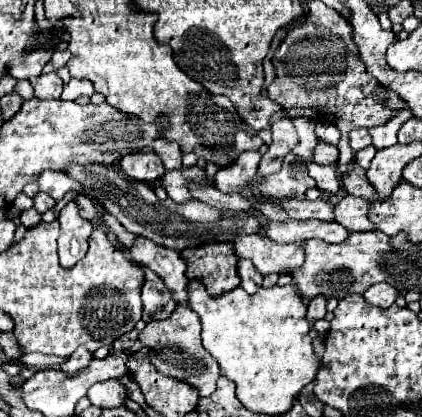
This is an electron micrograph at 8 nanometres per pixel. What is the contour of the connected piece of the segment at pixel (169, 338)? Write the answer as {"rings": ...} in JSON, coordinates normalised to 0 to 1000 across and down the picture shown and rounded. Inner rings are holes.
{"rings":[[[422,729],[408,758],[398,758],[393,767],[351,772],[327,811],[341,830],[360,835],[360,849],[351,854],[351,863],[370,878],[374,892],[389,892],[393,902],[455,921],[460,930],[469,930],[474,950],[498,950],[512,935],[521,878],[498,854],[498,844],[483,844],[474,791],[479,782],[474,782],[474,767],[464,763],[464,748],[455,748],[441,729]]]}

